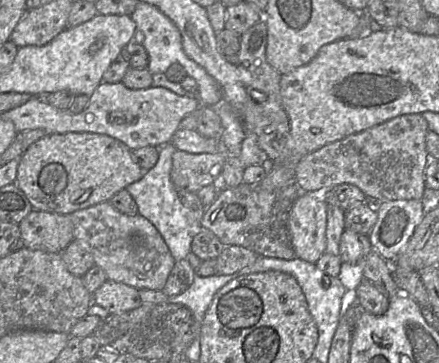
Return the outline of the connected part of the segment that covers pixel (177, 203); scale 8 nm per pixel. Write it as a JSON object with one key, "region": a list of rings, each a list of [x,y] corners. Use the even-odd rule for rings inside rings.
{"region":[[[170,142],[159,148],[159,158],[156,165],[144,173],[143,177],[126,190],[135,200],[138,214],[148,219],[159,231],[167,244],[174,260],[179,262],[191,252],[191,243],[195,234],[202,227],[193,227],[187,218],[187,211],[181,202],[181,197],[171,181],[172,159],[177,151]]]}

